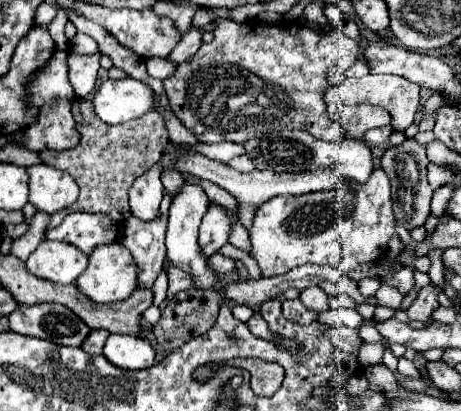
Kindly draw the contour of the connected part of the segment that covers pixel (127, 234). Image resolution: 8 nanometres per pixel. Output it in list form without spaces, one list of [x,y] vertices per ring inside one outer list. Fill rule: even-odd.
[[[130,216],[122,224],[122,234],[118,236],[118,242],[122,242],[132,252],[140,268],[138,286],[152,286],[158,272],[162,270],[162,264],[166,260],[164,234],[166,234],[166,216],[150,222]]]

